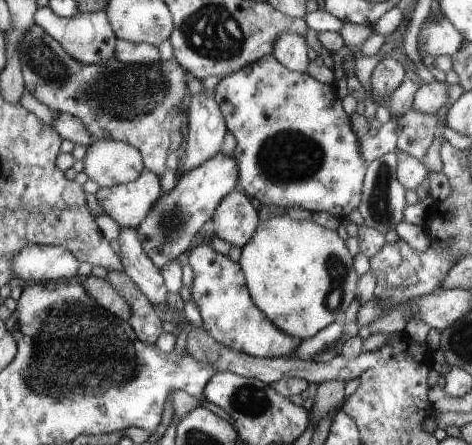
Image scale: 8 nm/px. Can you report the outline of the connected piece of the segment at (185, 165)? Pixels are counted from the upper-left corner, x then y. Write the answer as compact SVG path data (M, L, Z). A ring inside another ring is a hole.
M235 71L227 73L227 75L210 75L202 80L203 91L193 95L187 107L187 141L183 143L179 165L177 165L177 175L189 173L193 169L197 169L199 165L203 165L205 161L209 161L211 157L215 157L221 152L223 146L223 137L227 135L226 118L223 117L222 106L215 101L214 90L222 80Z

